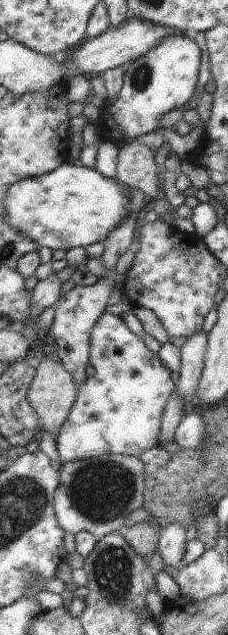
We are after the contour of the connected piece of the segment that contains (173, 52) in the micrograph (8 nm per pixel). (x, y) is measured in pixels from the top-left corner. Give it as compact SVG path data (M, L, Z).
M181 32L170 33L162 41L158 41L152 49L140 55L138 59L127 63L123 71L123 83L116 101L106 99L98 119L94 121L96 133L102 141L109 140L120 145L131 144L134 137L155 131L159 127L159 120L172 109L183 109L194 92L198 70L200 67L200 49L196 45L192 34Z

